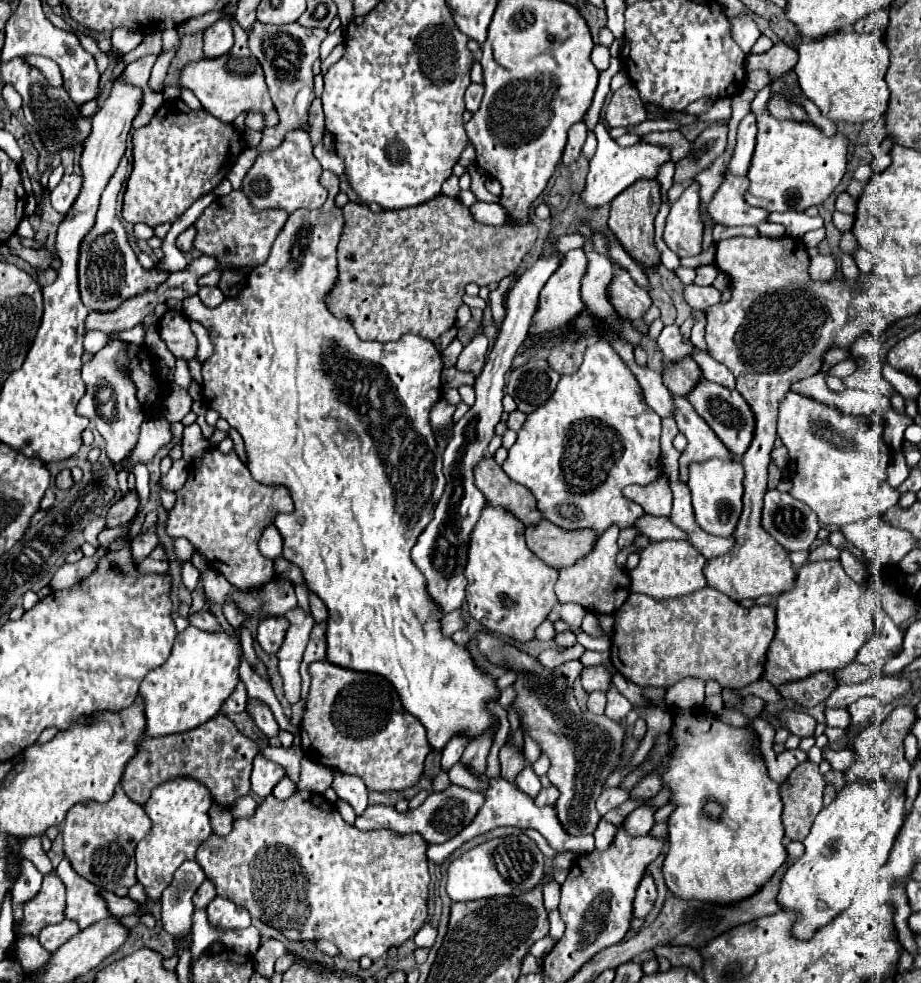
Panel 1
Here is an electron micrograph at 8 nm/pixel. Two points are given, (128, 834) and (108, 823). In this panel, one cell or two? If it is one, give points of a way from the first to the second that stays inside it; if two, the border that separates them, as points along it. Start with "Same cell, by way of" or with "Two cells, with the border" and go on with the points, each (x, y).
Same cell, by way of (123, 824)

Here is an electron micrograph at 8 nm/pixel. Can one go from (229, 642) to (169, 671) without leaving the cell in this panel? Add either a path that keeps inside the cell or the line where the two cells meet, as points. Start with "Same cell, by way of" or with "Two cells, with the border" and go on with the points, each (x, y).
Same cell, by way of (202, 643), (181, 672)

